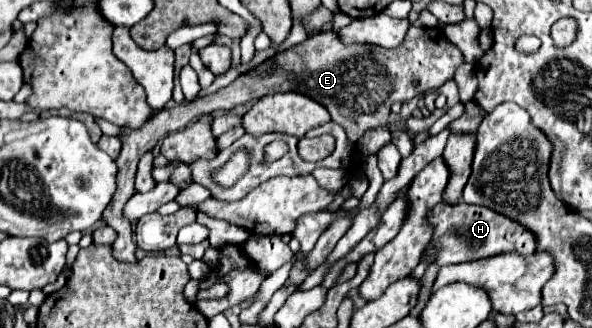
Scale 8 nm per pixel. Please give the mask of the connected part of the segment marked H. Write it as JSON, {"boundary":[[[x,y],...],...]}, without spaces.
{"boundary":[[[437,205],[429,213],[429,221],[435,227],[433,243],[437,243],[439,253],[435,263],[451,265],[463,261],[475,261],[481,257],[493,257],[501,251],[533,253],[537,249],[535,235],[521,223],[481,205]]]}

